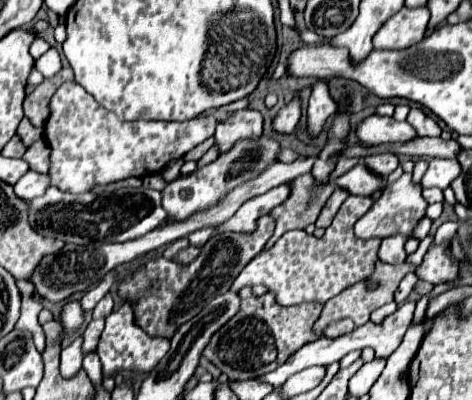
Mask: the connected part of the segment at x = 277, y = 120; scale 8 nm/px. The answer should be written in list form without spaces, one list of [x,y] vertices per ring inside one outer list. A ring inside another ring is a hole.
[[[294,98],[272,118],[272,130],[278,134],[290,134],[300,120],[300,98]]]

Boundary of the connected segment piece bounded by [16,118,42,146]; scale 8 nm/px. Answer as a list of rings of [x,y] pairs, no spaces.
[[[24,118],[24,120],[20,122],[16,134],[20,136],[20,140],[22,140],[26,146],[30,146],[30,144],[34,144],[34,142],[42,136],[42,128],[34,128],[34,126],[30,124],[30,120]]]

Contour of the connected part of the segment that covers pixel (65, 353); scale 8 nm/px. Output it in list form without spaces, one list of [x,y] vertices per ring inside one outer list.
[[[78,336],[72,344],[68,344],[62,350],[62,360],[60,360],[60,372],[64,378],[74,376],[82,368],[82,336]]]

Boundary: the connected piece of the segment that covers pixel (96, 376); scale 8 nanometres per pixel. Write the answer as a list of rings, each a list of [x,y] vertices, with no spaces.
[[[86,354],[86,356],[84,356],[84,370],[88,372],[88,376],[90,376],[94,382],[100,380],[100,376],[102,376],[102,364],[98,362],[96,354]]]

